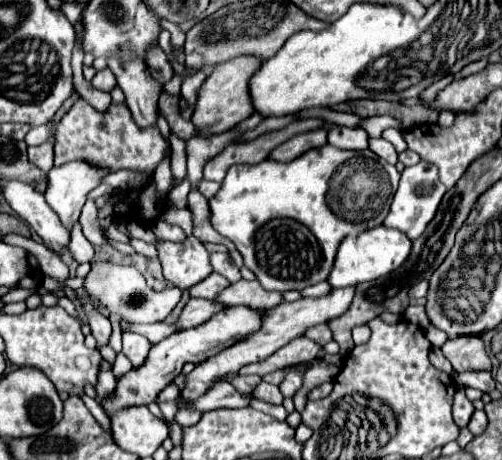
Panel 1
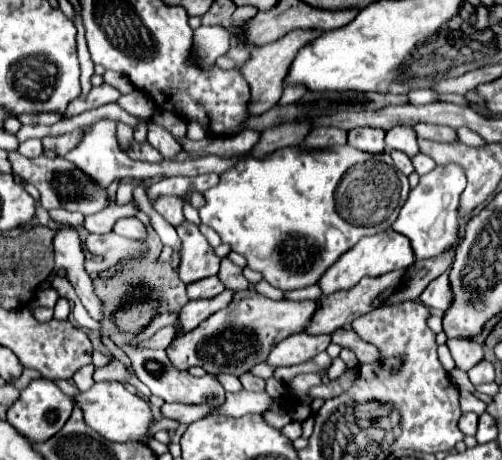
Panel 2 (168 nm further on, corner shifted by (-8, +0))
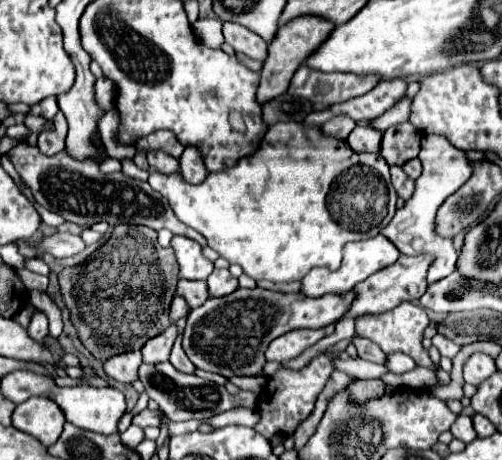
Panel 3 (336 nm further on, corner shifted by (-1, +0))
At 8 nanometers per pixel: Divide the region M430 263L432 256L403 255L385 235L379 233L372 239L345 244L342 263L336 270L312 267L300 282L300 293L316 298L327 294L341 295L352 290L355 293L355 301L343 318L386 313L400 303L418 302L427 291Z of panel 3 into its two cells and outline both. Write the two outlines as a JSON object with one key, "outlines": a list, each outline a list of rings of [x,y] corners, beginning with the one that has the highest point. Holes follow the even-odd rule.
{"outlines":[[[[381,233],[372,239],[347,243],[343,250],[343,259],[339,268],[330,270],[328,267],[312,267],[300,282],[302,285],[300,293],[313,298],[327,294],[341,295],[353,290],[353,286],[365,281],[373,273],[392,265],[399,256],[401,256],[401,253],[397,250],[397,247],[393,246],[393,243],[390,243],[389,239]]],[[[401,254],[392,265],[373,273],[365,281],[353,286],[352,291],[355,293],[355,301],[352,302],[352,306],[343,315],[343,318],[357,318],[362,315],[386,313],[400,303],[417,303],[419,298],[427,291],[427,273],[430,263],[432,263],[432,256],[429,255],[407,256]]]]}

